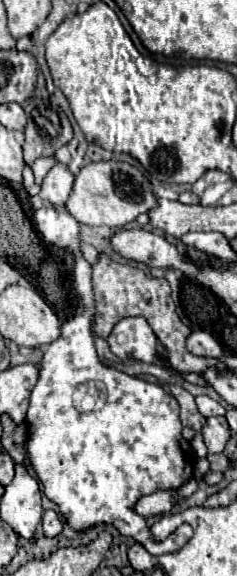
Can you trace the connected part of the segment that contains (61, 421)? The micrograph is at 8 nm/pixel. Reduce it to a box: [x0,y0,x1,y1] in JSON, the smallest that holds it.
[26,204,196,556]

